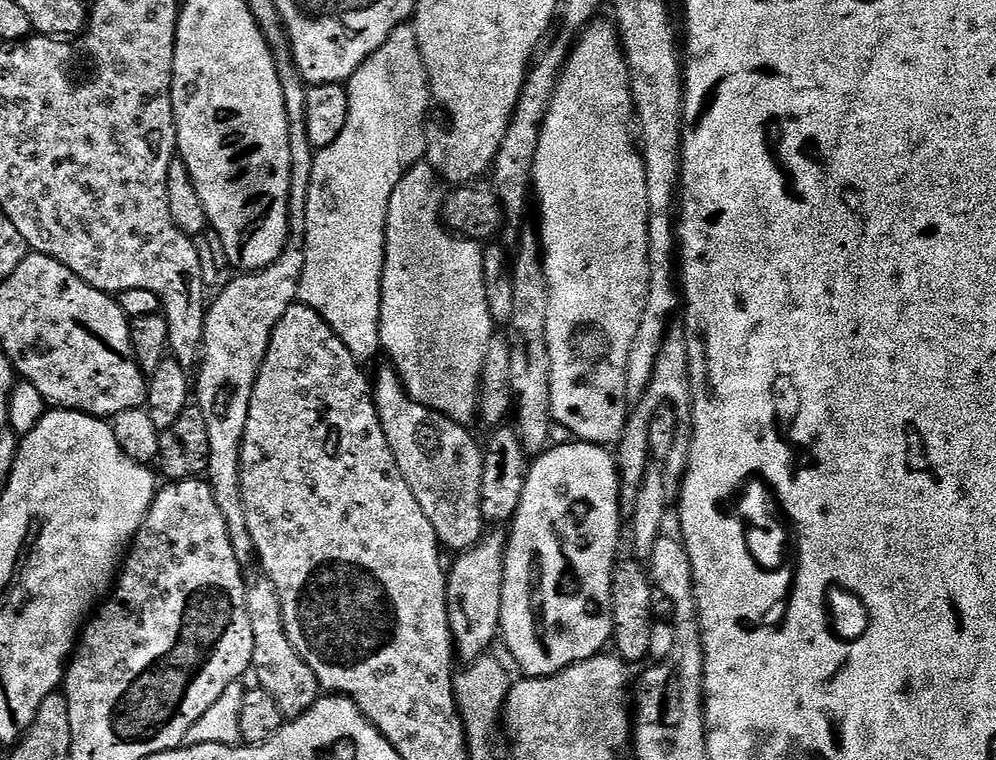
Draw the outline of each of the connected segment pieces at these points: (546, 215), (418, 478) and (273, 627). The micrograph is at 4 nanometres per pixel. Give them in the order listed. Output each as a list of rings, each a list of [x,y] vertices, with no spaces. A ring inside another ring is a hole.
[[[604,22],[591,23],[577,39],[573,45],[570,57],[562,69],[562,73],[558,79],[558,85],[553,92],[553,100],[549,104],[549,109],[546,110],[545,120],[541,126],[541,137],[538,139],[538,150],[534,157],[533,172],[532,172],[532,185],[534,189],[534,200],[540,203],[540,226],[538,226],[540,247],[543,248],[543,261],[545,268],[546,282],[549,286],[549,305],[547,307],[546,315],[546,344],[549,346],[550,358],[550,406],[552,407],[552,419],[557,425],[561,424],[564,428],[569,428],[573,432],[575,439],[580,442],[587,442],[590,444],[603,444],[605,446],[612,446],[617,443],[620,436],[624,432],[624,424],[628,420],[630,413],[630,405],[627,398],[627,358],[630,355],[630,346],[634,341],[634,334],[637,333],[638,324],[642,319],[644,307],[647,304],[648,288],[649,288],[649,274],[648,274],[648,200],[647,200],[647,170],[644,168],[644,159],[641,156],[641,149],[638,147],[637,141],[634,139],[634,109],[632,102],[632,90],[630,84],[631,73],[628,67],[628,61],[625,53],[622,51],[622,42],[620,39],[619,31],[604,23]]]
[[[390,364],[374,380],[373,396],[383,434],[414,498],[426,513],[445,549],[468,551],[486,532],[481,488],[484,455],[468,427],[417,402],[405,390],[398,370]]]
[[[263,574],[257,576],[257,580],[249,579],[247,585],[250,624],[254,626],[252,659],[255,671],[260,671],[258,684],[278,702],[285,718],[295,718],[307,712],[318,699],[320,687],[316,681],[316,671],[300,657],[298,650],[294,648],[286,634],[282,606],[275,586],[268,581],[267,576]]]

